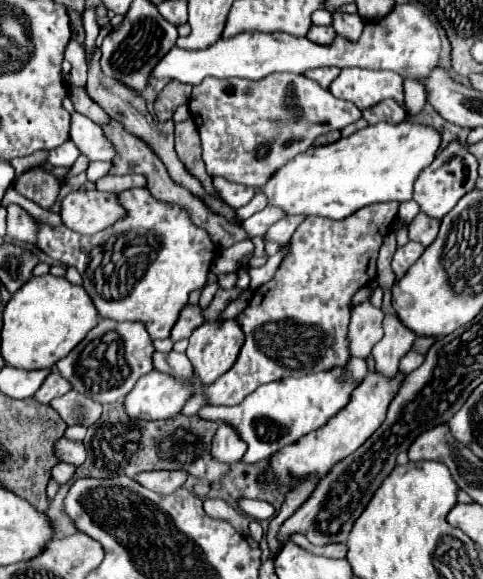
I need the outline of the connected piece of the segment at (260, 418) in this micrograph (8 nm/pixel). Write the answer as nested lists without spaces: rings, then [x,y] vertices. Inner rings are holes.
[[[334,368],[320,374],[308,374],[304,378],[288,378],[278,382],[268,382],[256,388],[244,402],[236,406],[202,406],[198,416],[204,420],[224,422],[232,426],[238,436],[248,444],[248,450],[242,458],[244,464],[256,464],[268,460],[272,454],[282,450],[288,444],[294,444],[308,432],[324,426],[340,408],[350,400],[350,392],[356,384],[344,382],[344,370]]]

